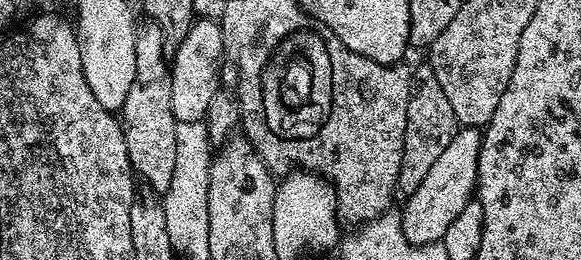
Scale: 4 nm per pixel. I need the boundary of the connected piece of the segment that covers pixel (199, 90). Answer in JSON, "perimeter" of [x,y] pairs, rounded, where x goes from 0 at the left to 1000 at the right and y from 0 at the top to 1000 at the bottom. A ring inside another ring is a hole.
{"perimeter":[[[346,65],[336,73],[293,231],[294,412],[305,465],[337,469],[356,450],[360,408],[379,346],[375,285],[387,200],[377,81]]]}

